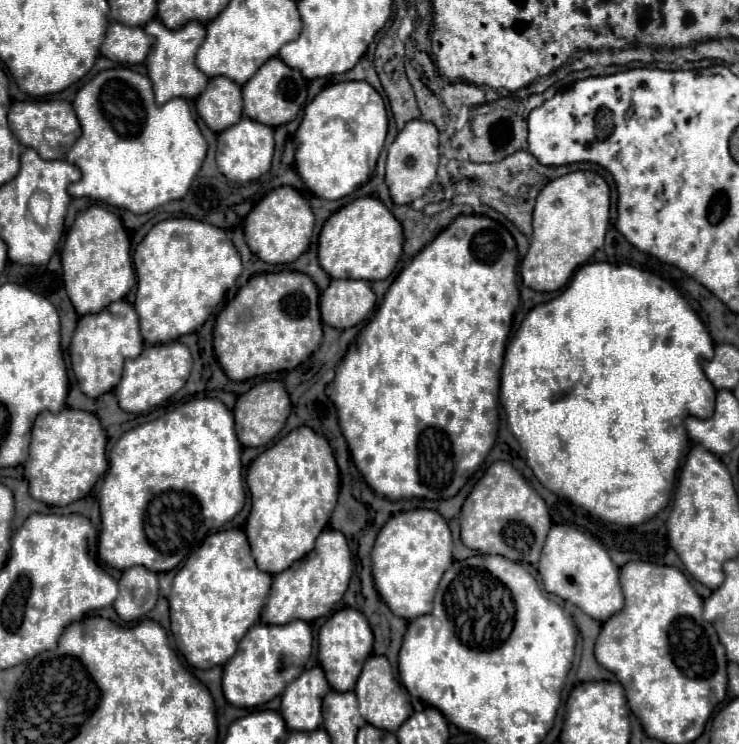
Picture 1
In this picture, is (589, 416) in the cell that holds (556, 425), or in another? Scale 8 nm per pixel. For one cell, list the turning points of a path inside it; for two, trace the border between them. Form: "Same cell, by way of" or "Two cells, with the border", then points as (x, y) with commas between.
Same cell, by way of (579, 428)

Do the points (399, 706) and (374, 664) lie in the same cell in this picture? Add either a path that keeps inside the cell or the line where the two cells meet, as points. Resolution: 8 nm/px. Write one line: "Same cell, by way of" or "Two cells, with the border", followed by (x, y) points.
Same cell, by way of (390, 685)

